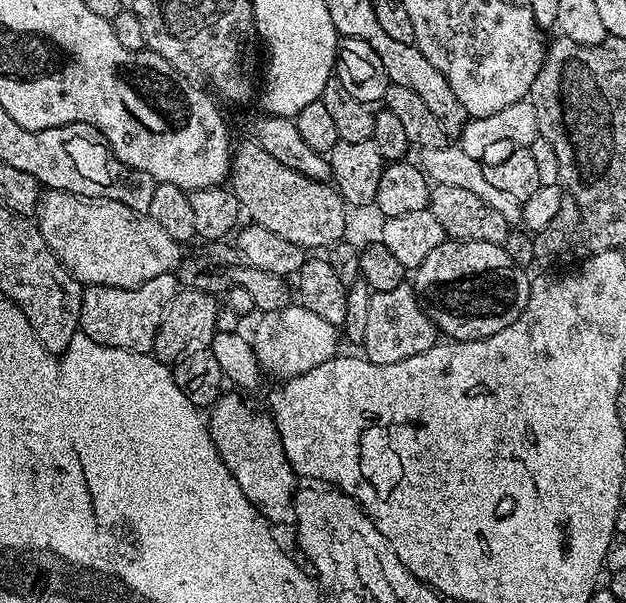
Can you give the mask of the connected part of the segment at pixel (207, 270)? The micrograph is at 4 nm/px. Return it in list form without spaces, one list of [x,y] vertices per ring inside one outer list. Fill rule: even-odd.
[[[213,241],[202,246],[205,248],[195,252],[194,255],[186,254],[175,268],[178,284],[182,288],[208,293],[224,293],[230,287],[247,289],[247,294],[255,300],[257,311],[261,313],[283,309],[291,303],[291,297],[289,297],[291,287],[290,284],[289,287],[285,284],[288,283],[286,276],[267,273],[267,269],[251,266],[250,263],[241,258],[236,246],[224,247],[225,245],[224,242]]]

